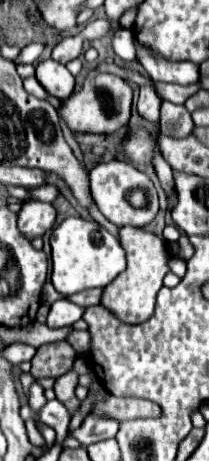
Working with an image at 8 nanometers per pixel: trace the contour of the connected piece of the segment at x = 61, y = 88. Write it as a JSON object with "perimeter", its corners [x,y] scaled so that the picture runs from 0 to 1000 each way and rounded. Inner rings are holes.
{"perimeter":[[[220,128],[191,132],[172,145],[172,171],[191,176],[191,184],[268,215],[306,219],[344,206],[354,197],[354,167],[344,158],[297,141],[268,137],[258,128]]]}

